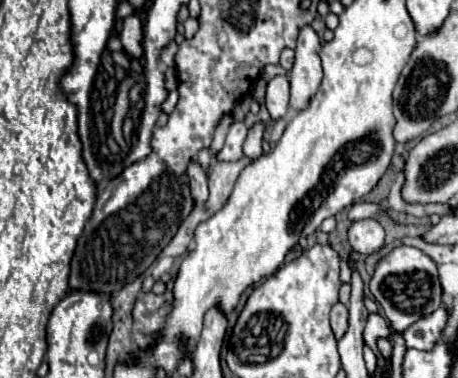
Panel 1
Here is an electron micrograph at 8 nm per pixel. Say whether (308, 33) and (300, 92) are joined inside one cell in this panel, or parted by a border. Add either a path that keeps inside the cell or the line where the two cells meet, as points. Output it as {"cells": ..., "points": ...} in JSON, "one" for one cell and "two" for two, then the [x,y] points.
{"cells":"one","points":[[303,61],[298,73]]}

